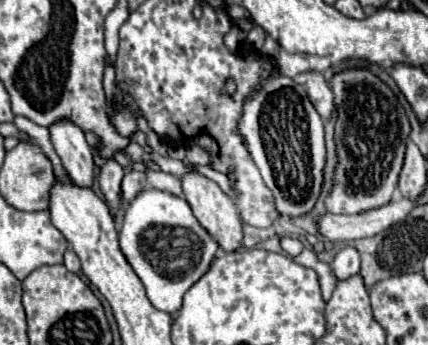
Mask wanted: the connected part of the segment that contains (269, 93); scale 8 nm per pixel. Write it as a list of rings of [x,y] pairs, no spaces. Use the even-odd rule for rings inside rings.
[[[280,72],[270,74],[258,92],[246,96],[238,134],[244,138],[264,184],[270,188],[276,210],[290,218],[312,212],[324,182],[326,146],[322,118],[308,100],[306,88]]]

